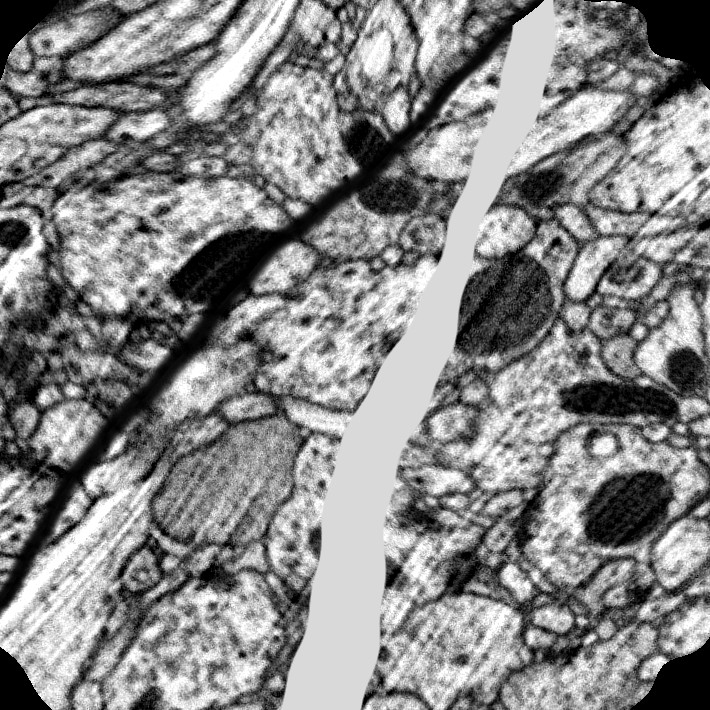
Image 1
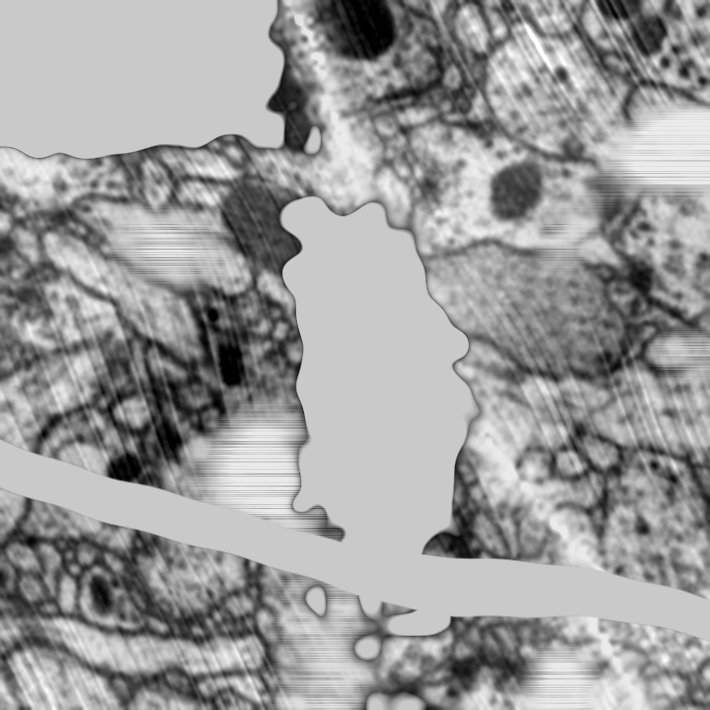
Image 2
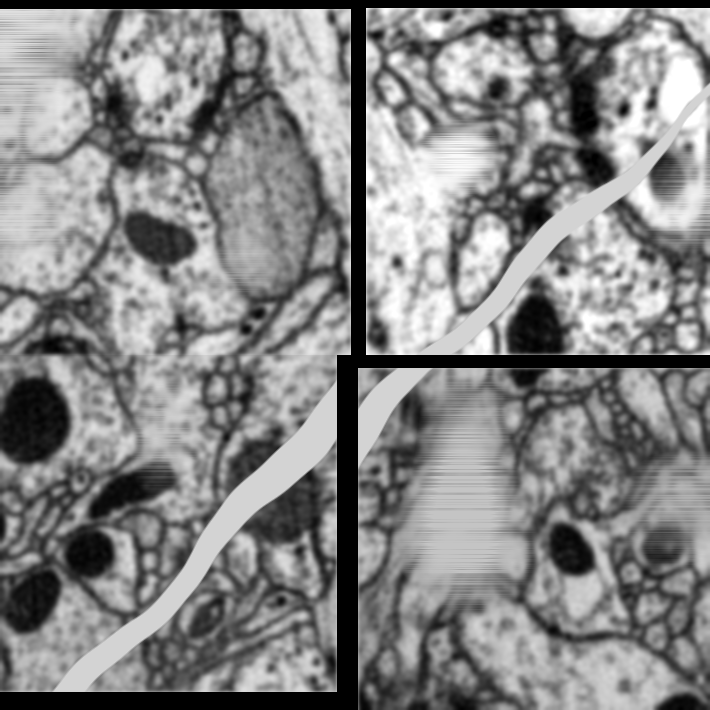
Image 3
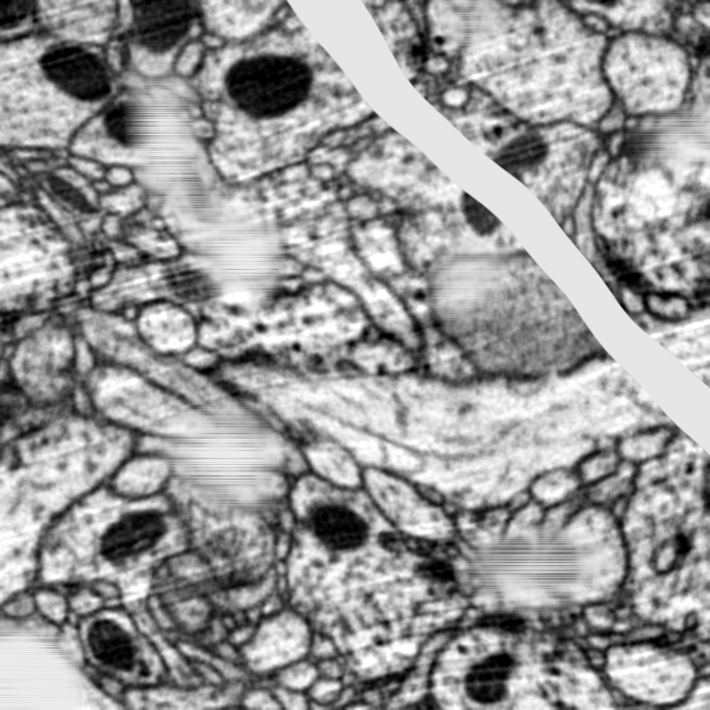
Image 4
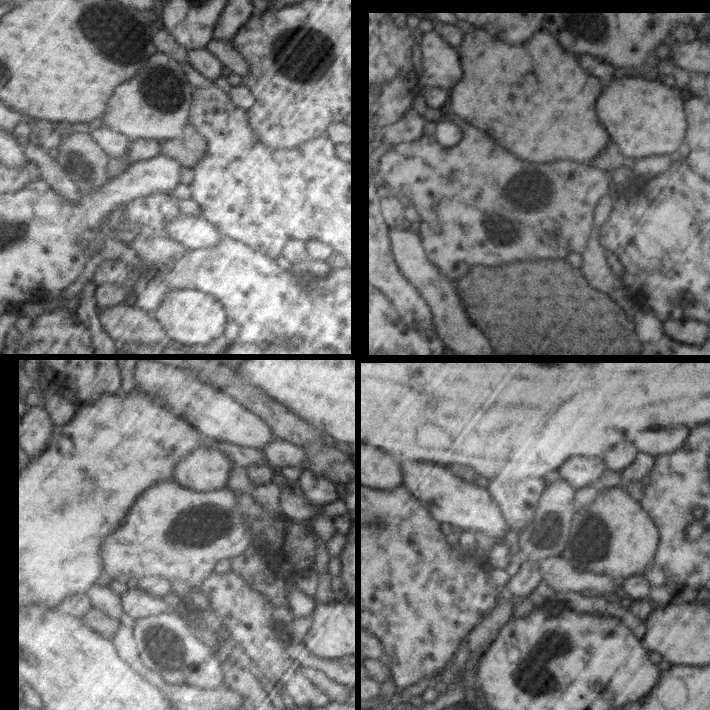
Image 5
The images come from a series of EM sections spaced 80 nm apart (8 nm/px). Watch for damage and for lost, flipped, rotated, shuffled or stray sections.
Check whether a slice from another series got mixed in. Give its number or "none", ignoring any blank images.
none

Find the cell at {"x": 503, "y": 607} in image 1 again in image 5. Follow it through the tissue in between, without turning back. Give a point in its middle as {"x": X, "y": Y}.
{"x": 533, "y": 99}

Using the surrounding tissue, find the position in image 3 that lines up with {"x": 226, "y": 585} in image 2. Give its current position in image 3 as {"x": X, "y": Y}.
{"x": 588, "y": 424}

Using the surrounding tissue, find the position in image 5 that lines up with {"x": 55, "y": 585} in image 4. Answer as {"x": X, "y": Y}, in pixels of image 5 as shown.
{"x": 111, "y": 582}

